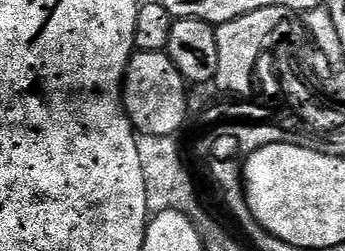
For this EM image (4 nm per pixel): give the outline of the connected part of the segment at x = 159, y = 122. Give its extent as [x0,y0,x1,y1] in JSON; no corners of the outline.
[124,52,190,136]

